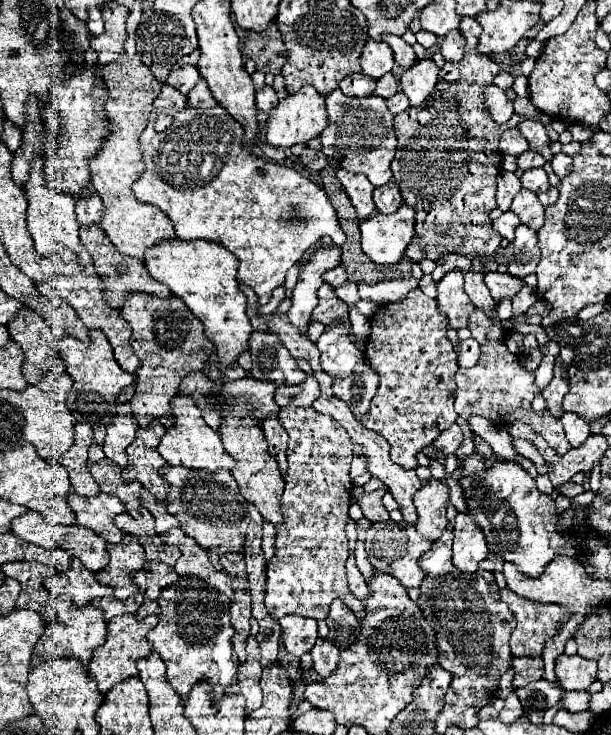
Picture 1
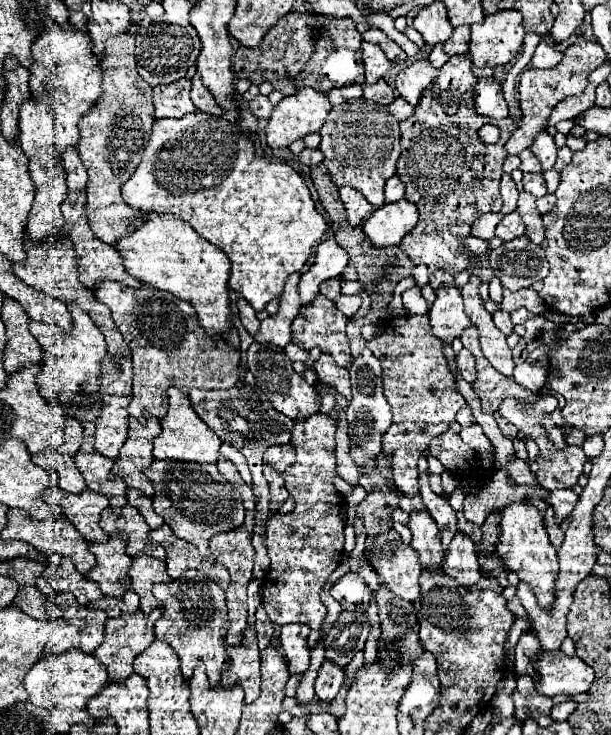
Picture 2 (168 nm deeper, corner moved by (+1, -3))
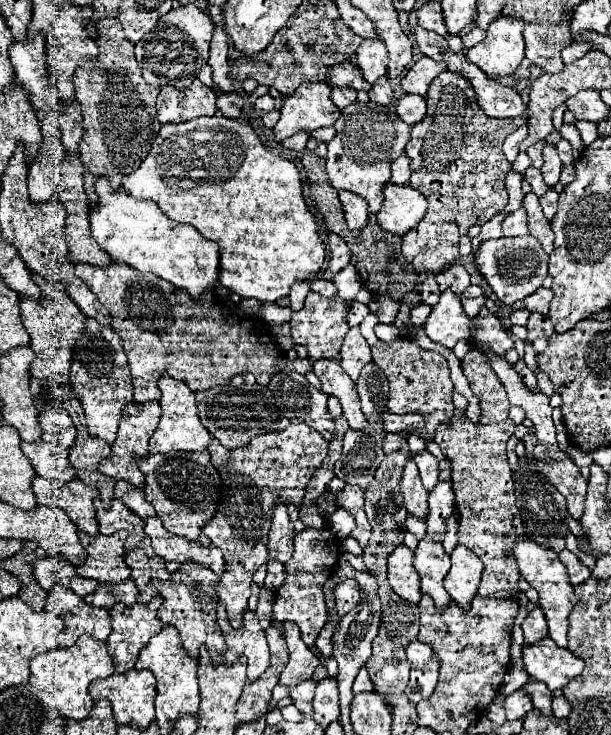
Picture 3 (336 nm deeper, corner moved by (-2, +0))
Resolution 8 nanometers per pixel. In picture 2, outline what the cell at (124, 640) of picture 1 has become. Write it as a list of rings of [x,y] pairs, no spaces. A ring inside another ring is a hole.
[[[144,613],[114,617],[106,621],[104,643],[94,651],[94,657],[108,669],[110,681],[126,681],[134,673],[132,661],[154,639],[154,625]]]

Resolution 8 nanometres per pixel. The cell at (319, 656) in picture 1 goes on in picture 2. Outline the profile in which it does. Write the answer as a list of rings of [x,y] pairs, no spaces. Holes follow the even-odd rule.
[[[326,659],[322,663],[322,667],[318,669],[318,677],[316,677],[316,683],[314,683],[318,699],[330,703],[338,695],[342,683],[344,683],[344,669]]]

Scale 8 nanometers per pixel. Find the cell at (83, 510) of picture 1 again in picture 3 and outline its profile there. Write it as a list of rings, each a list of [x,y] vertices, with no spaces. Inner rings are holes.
[[[35,476],[31,480],[31,488],[35,492],[37,504],[49,508],[61,508],[67,512],[71,522],[89,536],[99,536],[93,498],[97,498],[99,490],[95,486],[87,486],[73,478],[71,482],[59,482],[43,476]]]

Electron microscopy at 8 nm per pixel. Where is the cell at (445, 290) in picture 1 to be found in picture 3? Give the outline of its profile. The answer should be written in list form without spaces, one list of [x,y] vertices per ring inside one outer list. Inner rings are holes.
[[[445,290],[439,304],[435,304],[431,310],[431,316],[425,324],[425,334],[433,342],[443,344],[451,350],[459,340],[467,340],[471,336],[469,322],[471,320],[465,316],[459,296],[451,290]]]

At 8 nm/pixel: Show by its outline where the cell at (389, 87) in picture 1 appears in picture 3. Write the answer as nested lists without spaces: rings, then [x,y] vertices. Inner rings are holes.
[[[381,76],[373,88],[369,90],[369,98],[377,104],[383,104],[383,106],[389,106],[391,100],[393,100],[393,92],[391,92],[391,84],[389,84],[389,78],[387,76]]]

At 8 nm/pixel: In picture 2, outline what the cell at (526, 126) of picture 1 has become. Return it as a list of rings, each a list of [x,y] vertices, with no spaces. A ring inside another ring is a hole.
[[[540,131],[534,137],[534,141],[530,145],[530,151],[540,159],[542,171],[552,169],[552,165],[556,161],[556,145],[554,145],[554,139],[548,135],[548,131]]]

